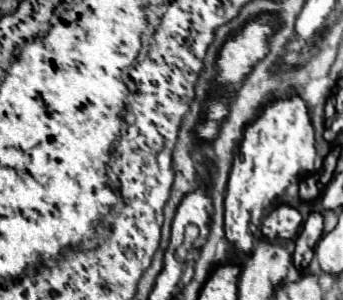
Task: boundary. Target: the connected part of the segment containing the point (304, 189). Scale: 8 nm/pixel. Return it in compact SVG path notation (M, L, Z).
M311 174L305 176L303 180L299 182L299 195L303 201L313 203L313 201L319 196L318 189L318 178L317 174Z

